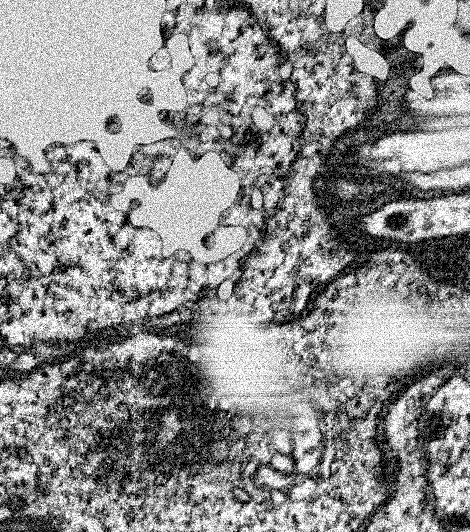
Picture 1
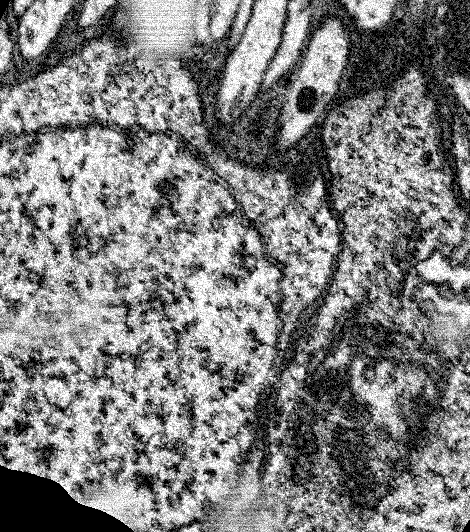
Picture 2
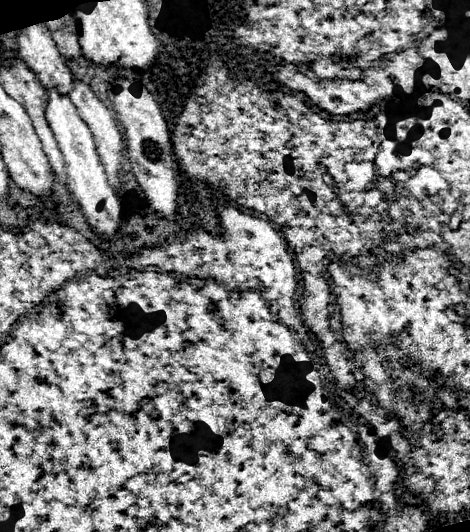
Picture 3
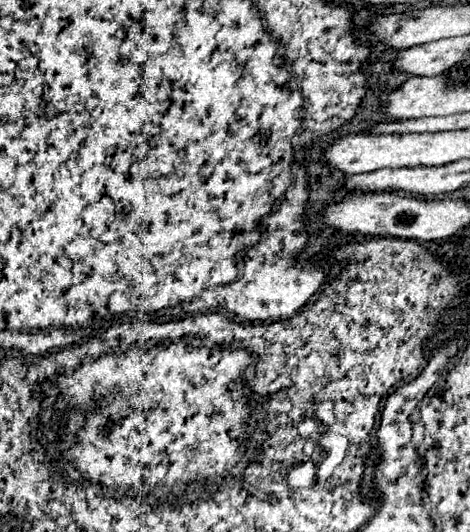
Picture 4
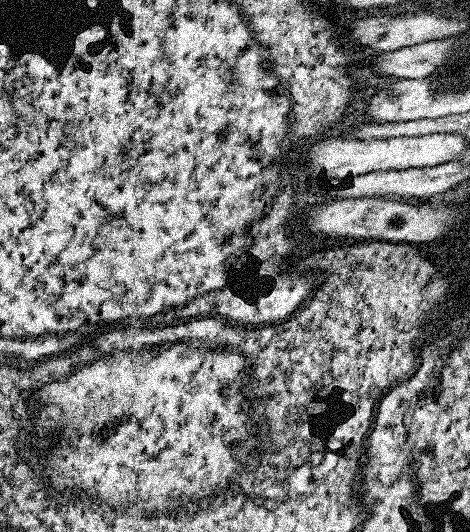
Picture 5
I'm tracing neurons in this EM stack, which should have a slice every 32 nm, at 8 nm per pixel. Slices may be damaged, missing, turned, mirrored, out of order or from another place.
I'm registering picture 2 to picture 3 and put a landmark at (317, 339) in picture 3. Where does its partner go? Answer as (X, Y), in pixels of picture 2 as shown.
(291, 351)

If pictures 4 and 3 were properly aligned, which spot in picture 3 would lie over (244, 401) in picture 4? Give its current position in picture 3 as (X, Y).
(373, 251)

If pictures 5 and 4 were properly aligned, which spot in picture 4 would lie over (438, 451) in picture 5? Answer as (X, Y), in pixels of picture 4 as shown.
(443, 449)

